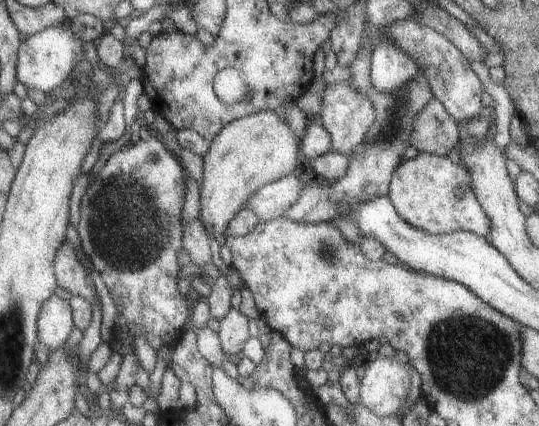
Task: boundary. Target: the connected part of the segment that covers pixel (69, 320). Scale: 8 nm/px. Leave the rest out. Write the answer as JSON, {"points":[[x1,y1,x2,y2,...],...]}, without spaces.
{"points":[[54,296,42,307,38,317,38,341,48,352,61,349,75,328,69,300]]}

